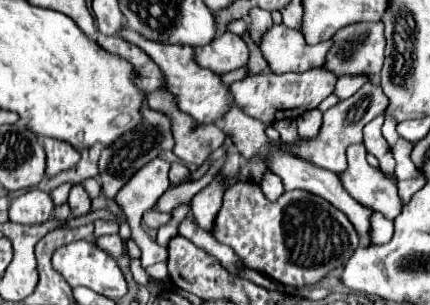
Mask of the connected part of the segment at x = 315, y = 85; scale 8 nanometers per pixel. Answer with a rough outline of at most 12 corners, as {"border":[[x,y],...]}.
{"border":[[328,70],[260,72],[230,86],[264,124],[296,118],[334,92]]}

